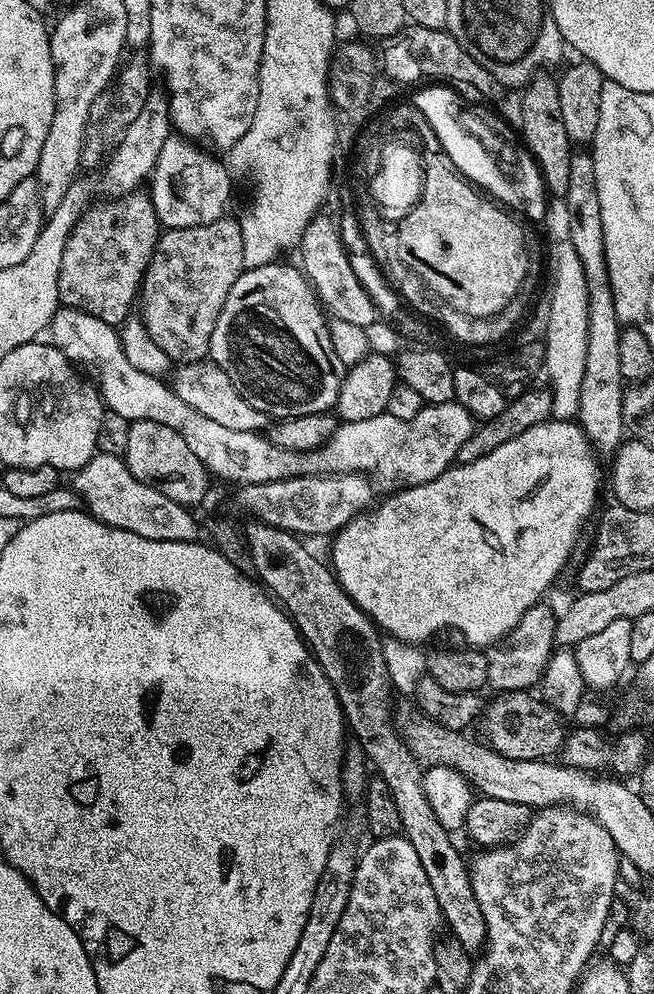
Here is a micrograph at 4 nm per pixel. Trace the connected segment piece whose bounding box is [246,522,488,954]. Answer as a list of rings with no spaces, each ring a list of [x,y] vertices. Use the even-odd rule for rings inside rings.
[[[252,522],[248,532],[246,530],[246,543],[250,557],[254,562],[254,576],[257,581],[275,599],[287,615],[292,617],[296,628],[304,638],[305,644],[312,650],[312,655],[322,666],[326,678],[334,686],[336,696],[340,700],[340,709],[344,712],[347,727],[356,735],[355,743],[364,752],[370,761],[371,767],[386,782],[390,794],[394,798],[394,806],[398,806],[402,834],[418,850],[418,858],[422,861],[422,870],[426,870],[426,878],[430,878],[430,886],[434,890],[434,898],[438,898],[438,906],[442,913],[443,923],[453,932],[455,943],[466,949],[469,954],[476,951],[487,941],[486,918],[482,918],[482,906],[478,906],[478,898],[474,898],[472,874],[466,860],[460,857],[458,849],[452,845],[453,833],[446,831],[442,822],[434,814],[430,802],[426,798],[424,789],[424,772],[421,761],[408,749],[408,745],[401,736],[399,727],[394,719],[394,704],[392,708],[392,695],[394,689],[392,681],[388,678],[388,667],[384,657],[384,645],[381,633],[372,619],[357,606],[353,600],[342,590],[336,580],[336,574],[327,563],[324,564],[307,548],[305,541],[299,535],[293,535],[285,529],[278,529],[272,525]]]

